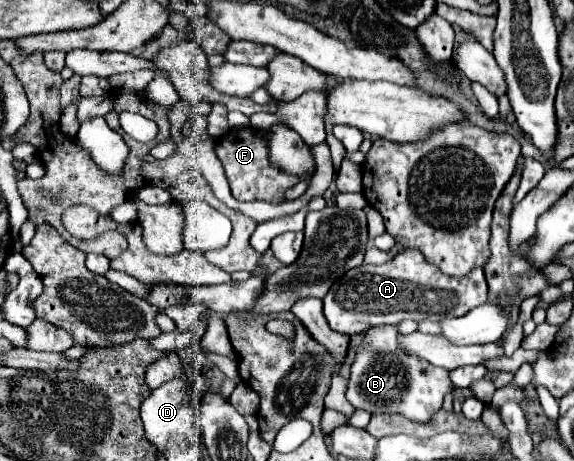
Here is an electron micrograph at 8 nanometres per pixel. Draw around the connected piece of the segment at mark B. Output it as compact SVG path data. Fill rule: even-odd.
M381 325L365 331L365 349L361 349L351 365L347 401L369 413L401 413L413 421L429 421L443 405L443 397L451 391L449 371L433 367L427 361L409 357L397 345L397 327Z

